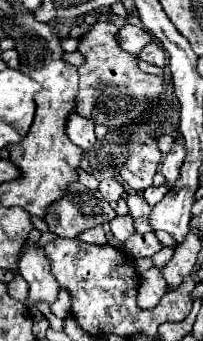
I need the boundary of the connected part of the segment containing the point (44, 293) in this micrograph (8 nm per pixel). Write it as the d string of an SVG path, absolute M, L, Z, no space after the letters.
M28 239L24 243L18 267L30 287L30 305L36 305L36 301L46 301L52 305L58 297L60 285L56 285L56 277L52 277L50 271L50 261L36 241Z

